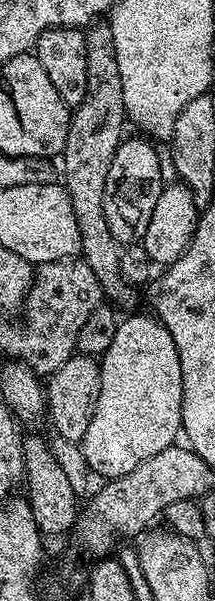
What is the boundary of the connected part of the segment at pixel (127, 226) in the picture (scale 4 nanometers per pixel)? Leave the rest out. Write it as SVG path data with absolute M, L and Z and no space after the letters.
M126 138L119 145L111 161L111 173L107 173L107 189L103 201L103 213L107 213L107 229L116 237L118 244L140 244L147 233L147 224L151 222L151 212L163 186L161 180L161 159L154 144L148 138Z

